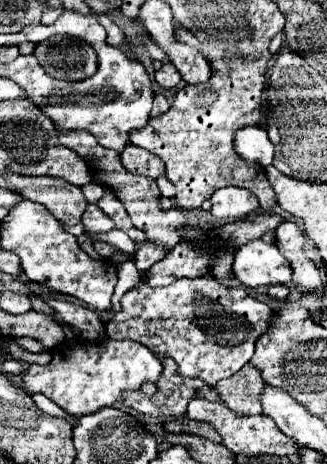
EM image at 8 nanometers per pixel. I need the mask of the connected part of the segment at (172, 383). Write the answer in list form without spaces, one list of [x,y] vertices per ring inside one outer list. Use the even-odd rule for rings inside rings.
[[[164,356],[162,360],[166,372],[158,380],[158,394],[146,396],[141,390],[128,390],[122,394],[122,400],[126,406],[134,408],[140,414],[146,416],[170,416],[170,418],[180,418],[186,412],[188,400],[190,398],[204,398],[212,402],[222,402],[220,394],[214,390],[214,386],[204,384],[204,380],[188,380],[182,378],[176,372],[176,362],[168,360]]]

